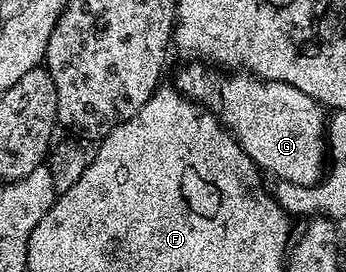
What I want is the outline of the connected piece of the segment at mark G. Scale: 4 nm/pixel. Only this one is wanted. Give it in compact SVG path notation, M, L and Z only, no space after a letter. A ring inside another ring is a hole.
M205 62L187 63L190 64L178 75L177 90L199 104L209 105L211 108L222 107L220 119L225 130L237 138L240 146L252 157L258 168L266 170L267 167L276 178L283 179L294 187L313 187L314 184L322 182L324 164L328 159L328 115L327 112L322 112L325 111L323 104L308 97L308 93L300 93L300 89L296 89L291 83L261 80L249 73L226 73L221 79L217 75L219 72L211 69Z

